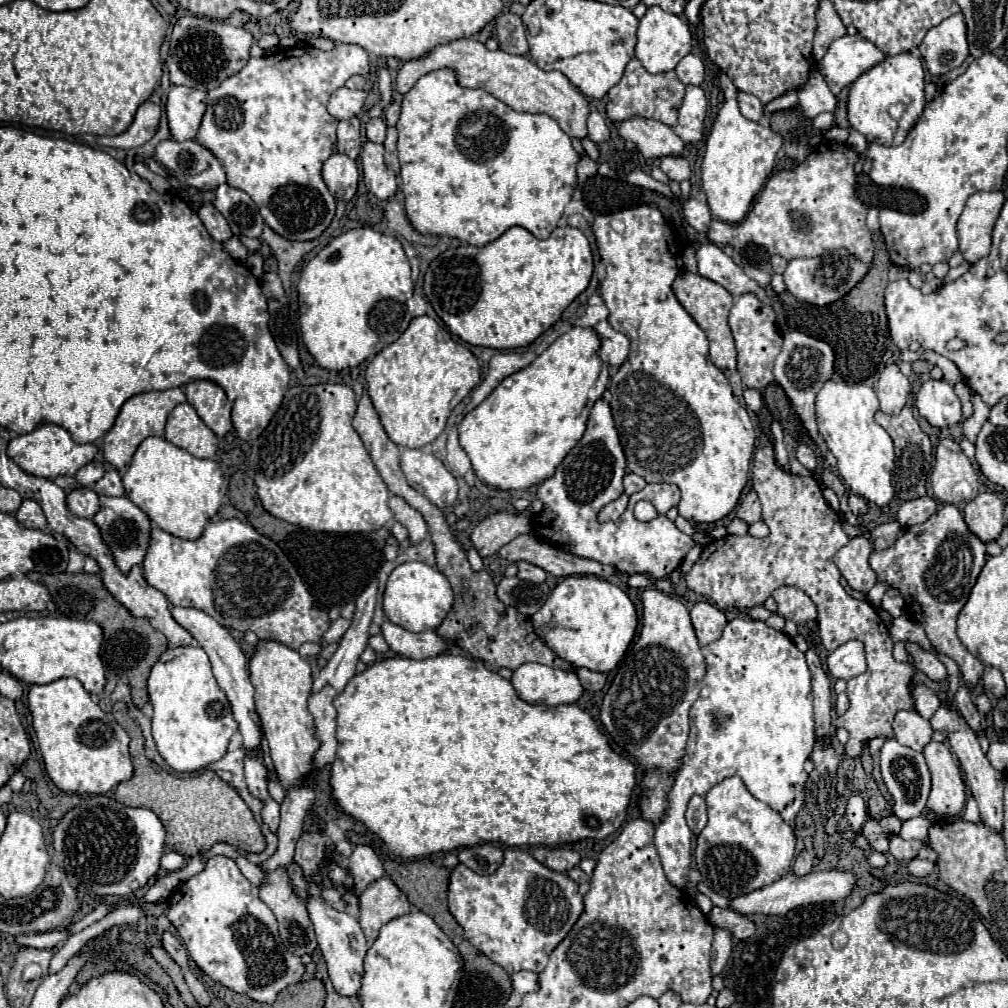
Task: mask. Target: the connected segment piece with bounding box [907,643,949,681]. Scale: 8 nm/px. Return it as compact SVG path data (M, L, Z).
M909 643L907 649L909 649L909 655L913 657L915 667L917 667L921 673L925 673L931 681L945 681L945 679L949 677L945 665L943 665L939 659L935 659L933 653L923 651L923 649L921 649L919 645L915 645L915 643Z

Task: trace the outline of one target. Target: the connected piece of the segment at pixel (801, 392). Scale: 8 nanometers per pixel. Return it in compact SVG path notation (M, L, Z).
M793 331L793 333L785 335L783 349L781 349L779 357L775 359L775 369L773 369L775 381L783 387L783 391L791 399L791 405L795 407L797 415L801 417L801 421L803 421L805 429L809 431L811 439L819 437L817 425L815 425L815 395L821 389L821 385L827 379L831 379L833 361L835 361L833 349L825 341L813 339L813 337L805 335L805 333L799 333L799 331Z

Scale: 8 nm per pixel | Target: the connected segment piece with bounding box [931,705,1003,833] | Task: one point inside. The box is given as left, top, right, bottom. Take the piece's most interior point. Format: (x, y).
(986, 784)

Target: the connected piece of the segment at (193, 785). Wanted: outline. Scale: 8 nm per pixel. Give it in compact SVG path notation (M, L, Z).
M125 703L115 705L111 713L131 737L129 751L131 751L133 767L135 767L133 777L117 785L115 799L127 807L151 809L165 825L165 831L167 831L165 845L171 851L187 859L187 857L205 853L205 849L211 849L215 843L229 843L247 853L261 853L265 849L265 837L261 833L259 823L255 821L251 809L245 805L245 801L239 797L239 793L229 783L225 783L211 769L205 769L203 773L195 777L169 775L153 761L147 761L145 739L143 739L141 727L133 719L127 717Z

